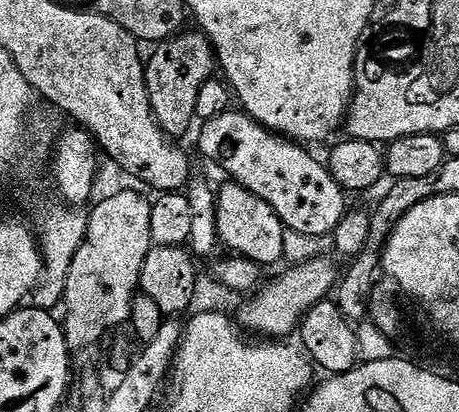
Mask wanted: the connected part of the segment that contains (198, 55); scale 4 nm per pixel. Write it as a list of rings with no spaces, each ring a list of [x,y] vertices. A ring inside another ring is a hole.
[[[181,32],[171,38],[164,39],[155,47],[152,59],[147,59],[144,67],[144,79],[148,89],[148,99],[156,122],[164,133],[173,140],[180,137],[191,128],[196,118],[196,105],[198,104],[198,91],[202,84],[213,81],[217,73],[218,63],[216,51],[211,42],[203,33],[187,34]]]

